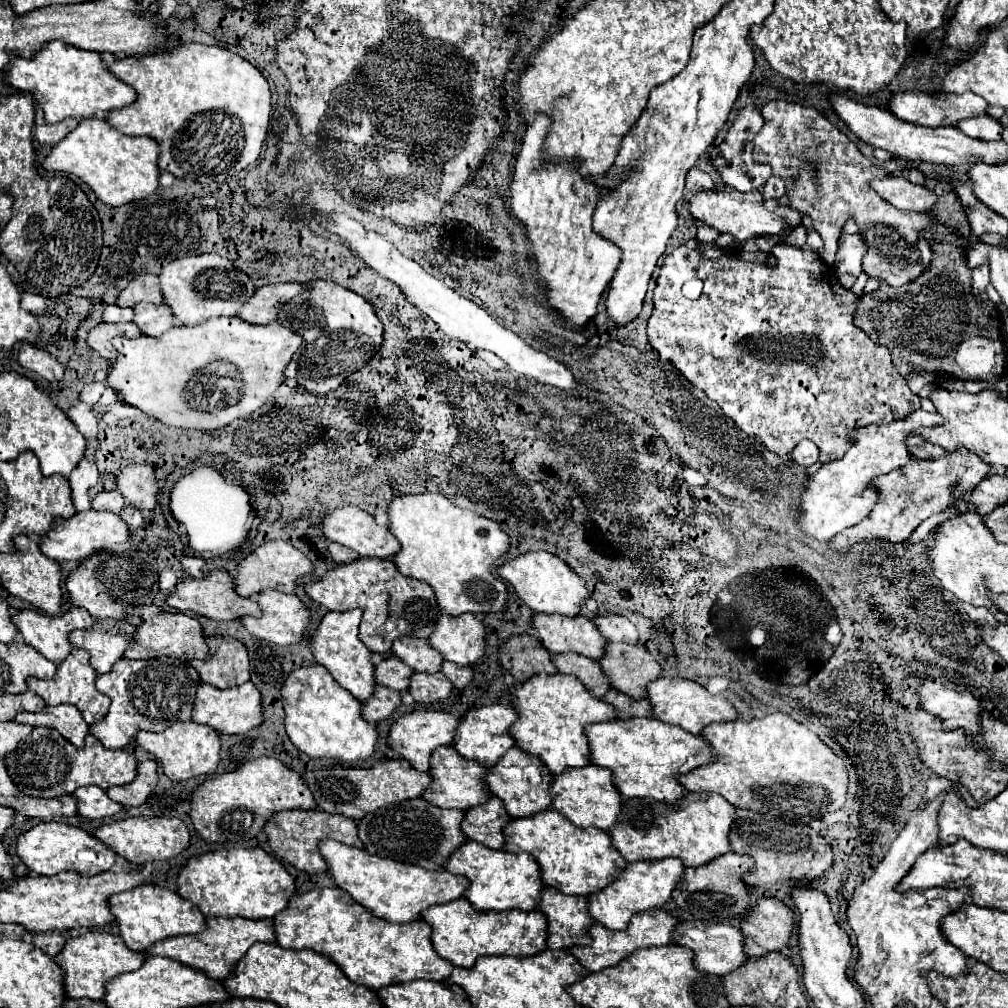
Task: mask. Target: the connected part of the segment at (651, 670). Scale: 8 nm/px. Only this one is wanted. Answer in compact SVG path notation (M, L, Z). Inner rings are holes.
M608 641L604 647L600 667L610 685L632 699L642 699L646 695L646 683L658 679L662 671L646 649L612 641Z

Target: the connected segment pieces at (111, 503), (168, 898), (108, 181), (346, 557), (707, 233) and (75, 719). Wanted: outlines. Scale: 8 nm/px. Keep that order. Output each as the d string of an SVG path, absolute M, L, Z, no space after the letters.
M104 491L98 493L92 501L90 501L94 511L110 511L110 513L120 513L120 509L124 507L124 499L122 495L118 495L118 491Z
M144 883L130 891L124 891L120 895L112 895L108 899L110 911L120 927L120 937L124 939L124 945L132 951L144 951L144 947L150 947L156 941L162 941L166 937L174 935L186 935L186 933L198 933L204 931L204 915L198 911L198 907L186 899L182 899L176 891Z
M82 119L58 145L52 147L42 167L52 173L76 175L84 181L96 197L110 205L120 207L140 201L158 189L158 145L154 139L128 137L110 127L104 119Z
M328 543L328 551L330 551L334 563L344 563L344 561L348 563L348 561L354 561L354 559L360 557L358 553L354 553L354 551L350 551L348 547L338 545L338 543Z
M698 225L698 231L696 231L696 241L700 241L700 243L712 243L712 241L716 241L716 237L718 237L718 233L714 231L714 229L710 229L708 225Z
M68 703L56 705L56 707L46 705L38 713L20 713L20 715L14 717L14 721L16 723L34 721L34 723L30 723L32 727L36 727L36 725L52 727L62 737L66 737L74 747L84 747L84 739L88 735L88 725L82 719L80 711L74 705L68 705Z

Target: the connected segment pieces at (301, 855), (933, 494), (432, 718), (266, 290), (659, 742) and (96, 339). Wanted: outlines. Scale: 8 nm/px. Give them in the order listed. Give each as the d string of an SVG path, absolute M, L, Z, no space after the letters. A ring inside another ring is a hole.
M292 809L292 811L274 813L266 821L264 833L266 833L268 845L272 847L276 857L294 865L298 871L306 871L306 873L326 873L326 863L322 861L322 857L318 853L320 839L334 839L334 841L340 841L346 845L362 847L358 843L358 827L356 827L354 819L344 817L344 815L330 815L330 813L322 813L322 811Z
M956 449L954 453L948 453L946 457L938 457L938 459L926 459L926 461L920 461L920 459L914 459L912 463L896 469L896 471L890 471L878 479L874 479L870 483L870 487L878 493L878 503L874 505L874 509L870 511L868 517L864 517L858 525L838 533L830 543L828 547L836 553L848 553L852 549L852 545L856 543L864 543L864 541L872 541L872 539L878 539L878 541L888 541L888 543L902 543L906 541L912 531L924 521L928 519L930 515L936 515L944 509L948 509L952 503L940 503L940 497L942 499L950 499L952 497L952 491L950 487L946 489L940 489L940 485L950 485L952 481L956 479L966 479L964 483L968 487L972 487L974 483L972 481L980 481L986 473L986 467L974 453L966 451L966 449Z
M412 711L392 721L388 733L388 747L394 749L402 759L406 759L414 769L428 771L430 751L440 745L448 745L458 727L458 719L444 711Z
M274 283L274 285L264 285L254 291L254 295L242 305L238 311L238 319L254 325L268 325L276 323L278 319L278 307L282 303L288 303L302 291L304 285L298 283Z
M652 717L592 723L584 731L590 741L590 763L612 771L612 783L622 797L650 797L662 803L674 803L674 799L686 795L676 775L714 761L710 745L700 735L690 735L678 725L658 723Z
M98 323L94 329L88 331L86 343L92 351L96 351L104 359L114 359L112 337L138 337L140 331L134 323Z

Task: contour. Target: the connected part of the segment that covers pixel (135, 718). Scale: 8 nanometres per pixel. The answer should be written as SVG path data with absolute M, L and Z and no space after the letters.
M158 657L148 661L126 661L114 663L112 671L96 677L96 689L112 699L108 715L90 725L90 735L94 735L108 749L126 747L138 731L160 733L166 727L190 719L190 703L194 701L194 691L200 679L194 667L182 659Z

